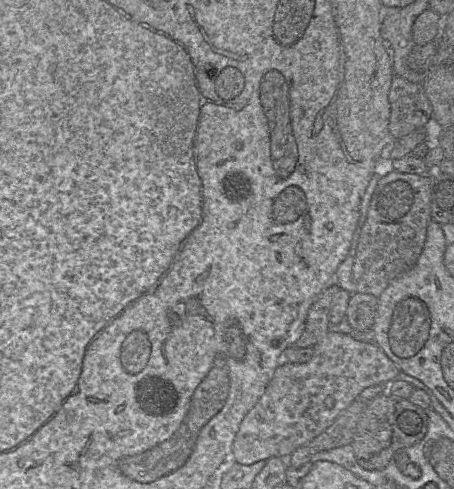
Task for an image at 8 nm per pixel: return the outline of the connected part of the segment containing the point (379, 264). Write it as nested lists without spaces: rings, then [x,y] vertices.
[[[390,172],[382,177],[372,195],[353,265],[356,292],[379,297],[397,277],[411,269],[426,241],[431,216],[433,178]]]

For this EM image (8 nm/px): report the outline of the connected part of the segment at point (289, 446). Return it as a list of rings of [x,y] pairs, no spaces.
[[[329,331],[313,346],[313,349],[314,355],[308,362],[291,363],[283,360],[277,367],[264,394],[260,397],[256,405],[246,414],[239,426],[239,430],[237,431],[232,446],[232,452],[237,463],[251,465],[258,461],[267,461],[272,457],[288,458],[296,449],[308,444],[315,437],[325,431],[330,425],[332,425],[339,414],[345,410],[354,400],[359,398],[360,393],[365,388],[373,385],[386,385],[388,388],[390,383],[396,380],[398,374],[400,373],[399,367],[384,353],[384,351],[376,343],[358,341],[348,334]]]

